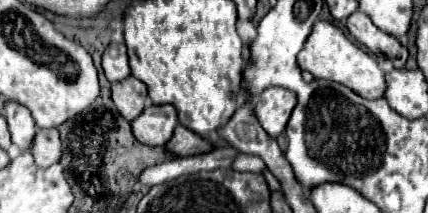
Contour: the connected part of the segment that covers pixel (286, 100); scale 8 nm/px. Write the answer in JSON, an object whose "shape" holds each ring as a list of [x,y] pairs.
{"shape":[[[269,86],[261,92],[259,100],[255,102],[255,114],[261,126],[265,128],[265,132],[277,138],[285,130],[295,104],[297,104],[297,98],[291,90],[285,90],[281,86],[279,88]]]}

